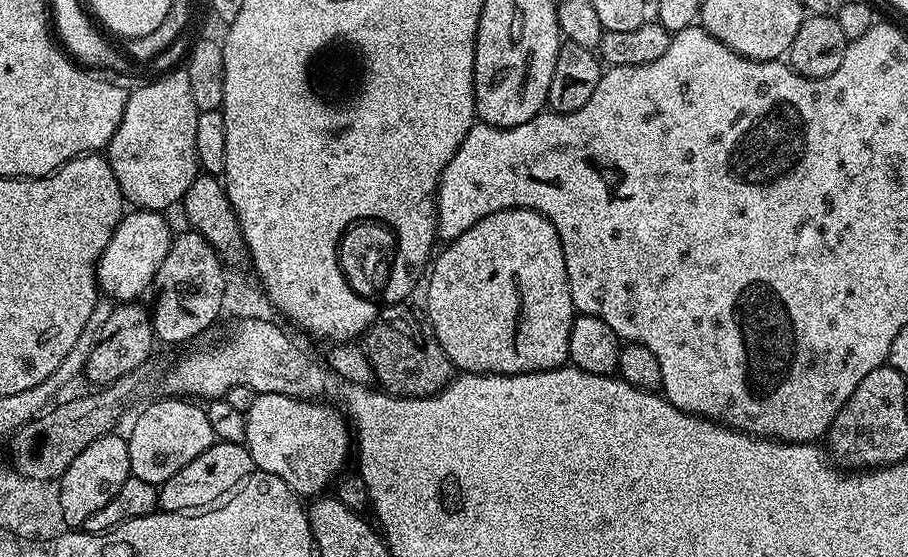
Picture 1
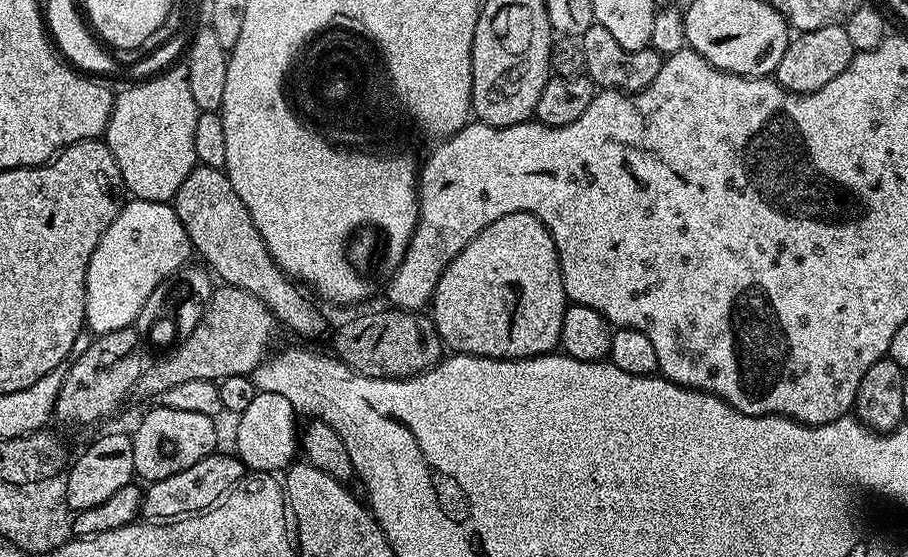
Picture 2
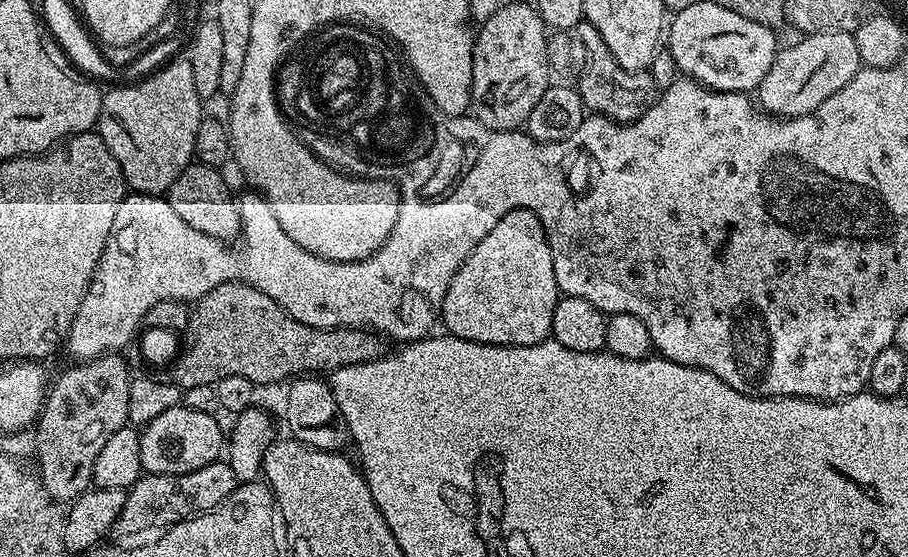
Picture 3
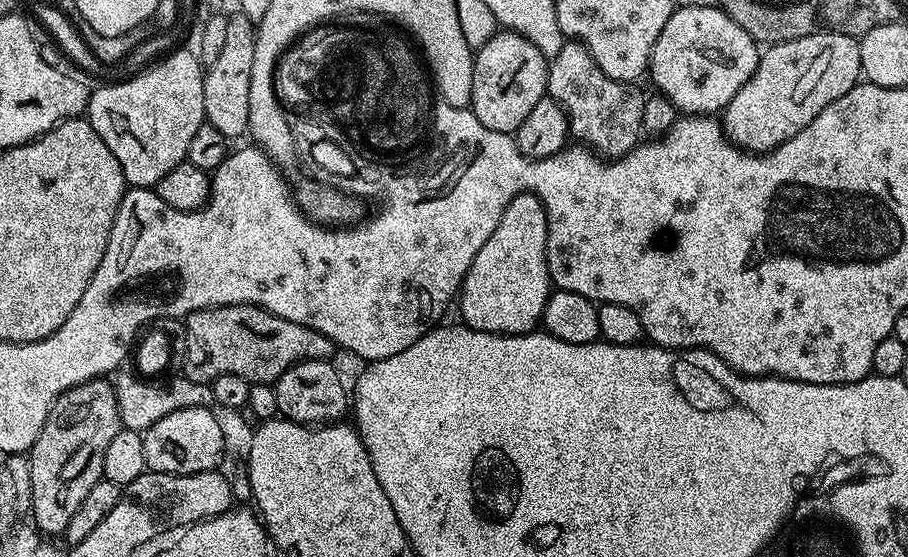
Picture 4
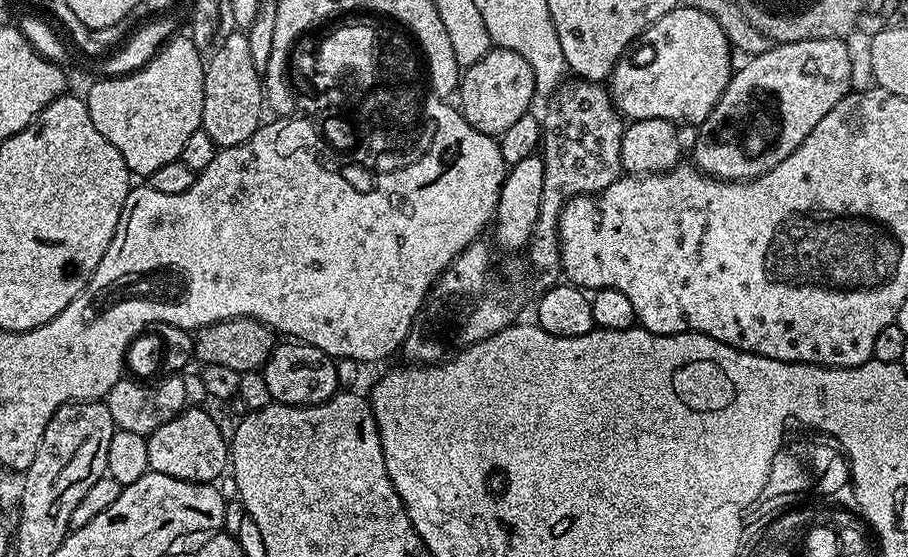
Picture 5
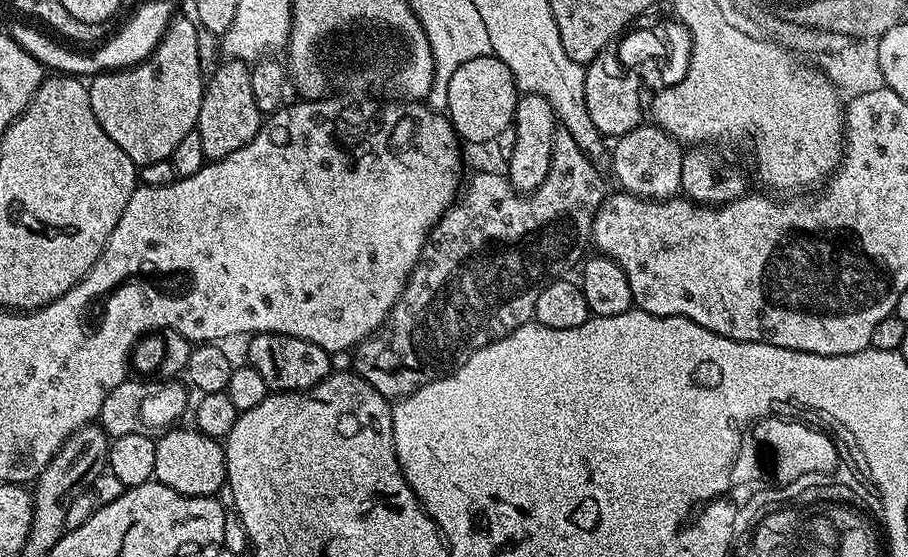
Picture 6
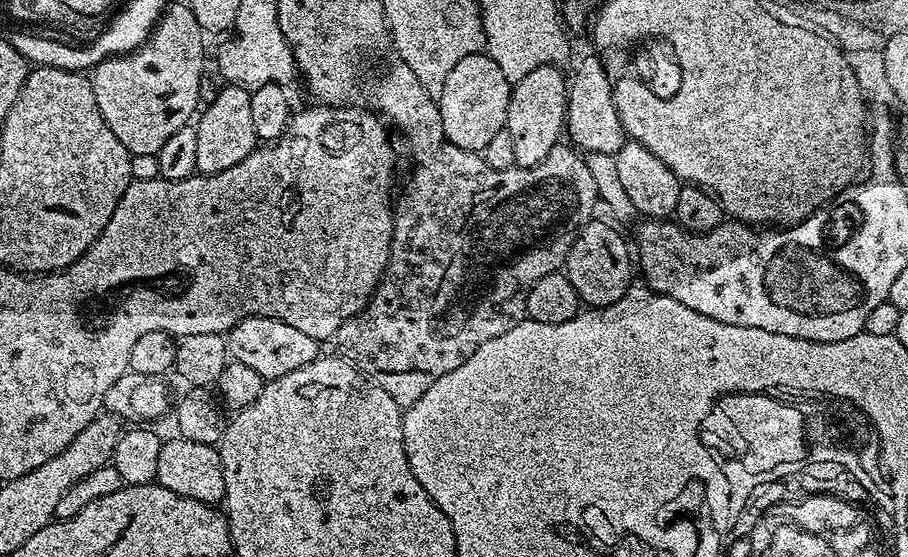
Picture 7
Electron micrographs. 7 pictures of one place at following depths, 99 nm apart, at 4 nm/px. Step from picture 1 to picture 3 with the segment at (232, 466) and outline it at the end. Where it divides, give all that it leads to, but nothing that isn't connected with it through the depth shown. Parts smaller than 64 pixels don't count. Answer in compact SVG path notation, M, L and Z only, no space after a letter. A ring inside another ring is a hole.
M227 462L202 466L181 476L141 475L128 489L126 506L122 506L122 514L118 514L115 531L128 536L131 532L142 531L143 528L164 530L202 512L212 512L235 490L237 483L234 470Z

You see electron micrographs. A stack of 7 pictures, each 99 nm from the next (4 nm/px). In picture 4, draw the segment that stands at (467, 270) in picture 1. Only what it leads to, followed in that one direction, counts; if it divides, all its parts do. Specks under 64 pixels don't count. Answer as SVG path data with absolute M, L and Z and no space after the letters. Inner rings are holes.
M533 192L515 196L506 206L494 234L474 254L458 293L459 319L473 332L521 336L544 319L544 307L553 291L548 273L548 219L544 204Z

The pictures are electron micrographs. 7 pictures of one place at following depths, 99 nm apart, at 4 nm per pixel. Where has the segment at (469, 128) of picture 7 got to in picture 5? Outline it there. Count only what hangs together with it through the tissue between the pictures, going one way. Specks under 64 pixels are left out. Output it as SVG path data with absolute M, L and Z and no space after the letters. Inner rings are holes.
M493 47L480 61L463 69L458 89L460 113L478 130L487 136L497 138L518 118L529 115L532 99L538 96L534 70L522 54L509 48Z

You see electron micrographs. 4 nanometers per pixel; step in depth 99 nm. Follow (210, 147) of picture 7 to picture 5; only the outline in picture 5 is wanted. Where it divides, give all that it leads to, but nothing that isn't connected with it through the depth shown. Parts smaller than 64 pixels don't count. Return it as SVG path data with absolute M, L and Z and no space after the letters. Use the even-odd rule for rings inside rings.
M240 30L232 32L215 45L204 66L202 127L206 134L210 134L210 138L214 138L217 149L238 146L259 130L265 119L264 100L266 101L266 89L262 74L254 66L250 55L247 35Z

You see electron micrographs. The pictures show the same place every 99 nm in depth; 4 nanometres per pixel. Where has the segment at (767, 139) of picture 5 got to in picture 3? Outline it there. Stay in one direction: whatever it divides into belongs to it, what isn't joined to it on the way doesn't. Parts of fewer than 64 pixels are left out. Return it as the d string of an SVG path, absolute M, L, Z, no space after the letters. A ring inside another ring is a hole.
M831 30L801 35L799 39L797 44L777 51L770 70L766 70L766 78L762 78L754 90L759 107L773 116L805 116L818 110L830 94L838 94L838 90L853 80L862 67L852 32Z

